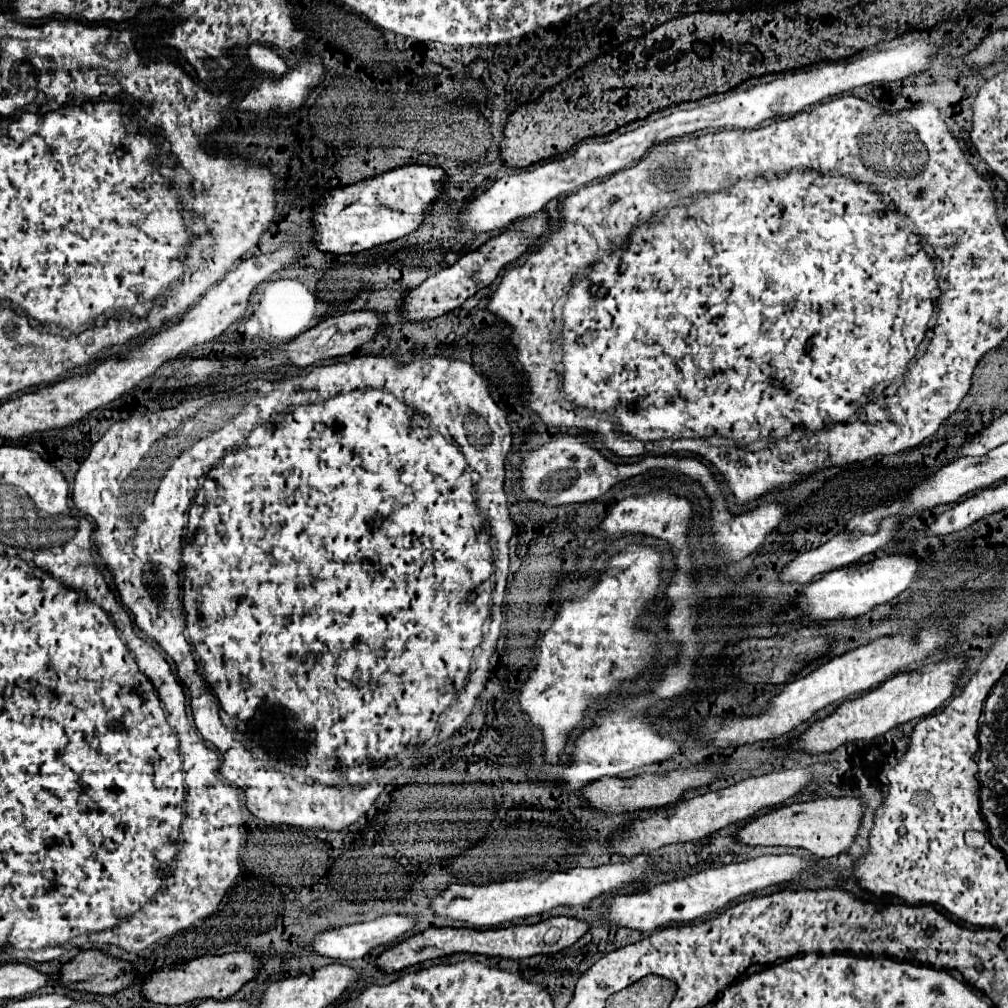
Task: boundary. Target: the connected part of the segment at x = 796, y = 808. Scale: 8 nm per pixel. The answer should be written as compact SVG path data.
M827 797L827 799L807 801L807 803L793 803L755 819L747 827L743 827L737 833L737 837L745 845L803 847L815 853L819 859L835 857L847 851L857 839L865 807L867 807L865 801L857 801L857 797L839 797L839 799Z

